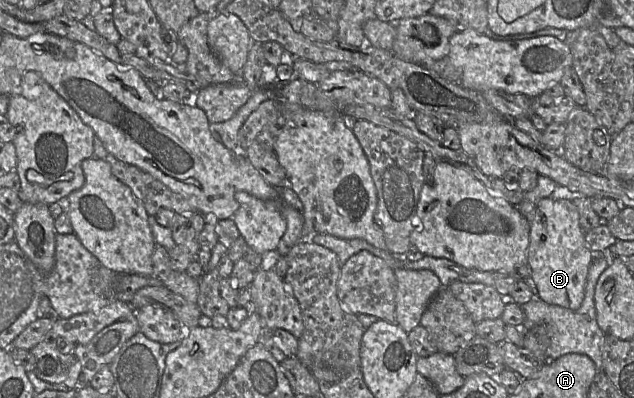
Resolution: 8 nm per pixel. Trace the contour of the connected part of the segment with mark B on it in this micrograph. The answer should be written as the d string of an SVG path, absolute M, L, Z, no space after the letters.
M543 198L536 204L535 215L530 224L530 245L527 264L531 267L531 278L535 284L536 295L551 305L577 310L585 295L589 267L594 253L585 241L585 232L579 222L579 212L572 200Z

